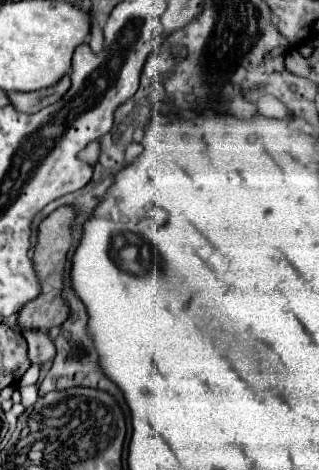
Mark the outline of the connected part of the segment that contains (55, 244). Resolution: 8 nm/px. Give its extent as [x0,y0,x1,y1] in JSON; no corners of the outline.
[19,206,77,330]

